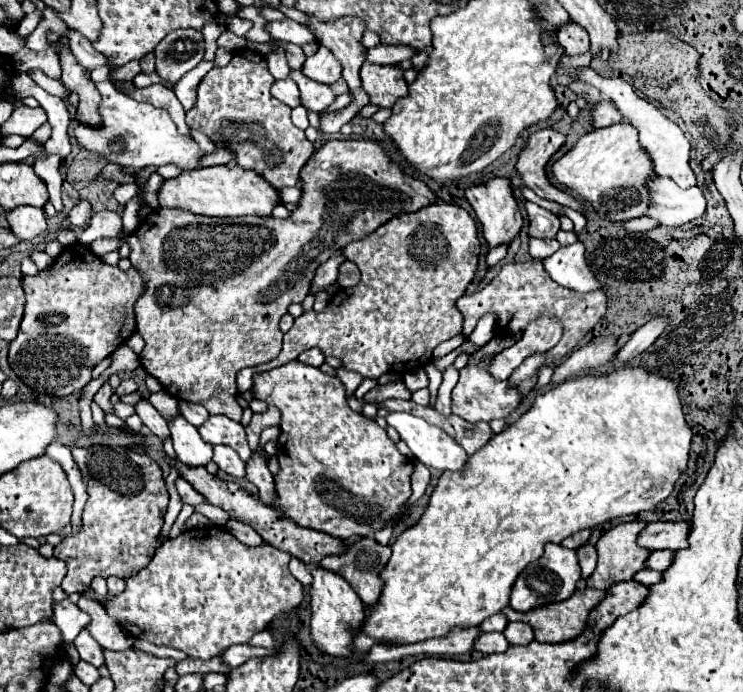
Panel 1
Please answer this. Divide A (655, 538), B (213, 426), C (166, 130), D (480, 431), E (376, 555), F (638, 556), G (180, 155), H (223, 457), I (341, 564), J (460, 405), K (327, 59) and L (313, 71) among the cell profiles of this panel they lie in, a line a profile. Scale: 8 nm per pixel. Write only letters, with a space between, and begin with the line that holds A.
A
B
C G
D
E I
F
H
J
K L

